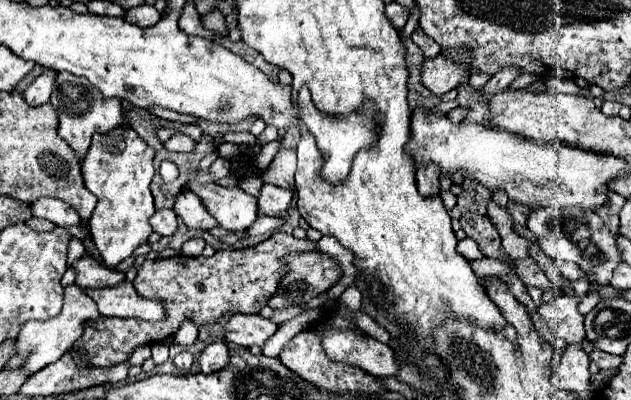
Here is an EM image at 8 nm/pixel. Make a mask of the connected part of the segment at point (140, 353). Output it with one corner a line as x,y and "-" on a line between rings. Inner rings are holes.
151,345
137,347
128,359
131,366
141,365
145,359
151,357

